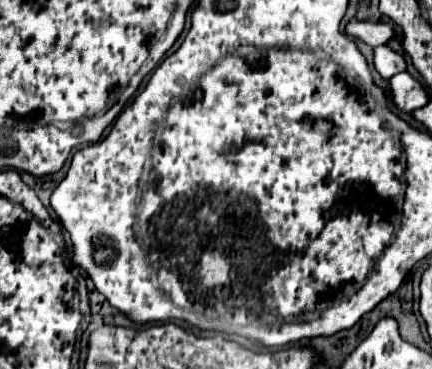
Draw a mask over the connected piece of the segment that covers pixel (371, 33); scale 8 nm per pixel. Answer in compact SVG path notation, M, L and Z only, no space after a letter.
M352 21L346 27L346 31L348 31L348 35L362 39L370 47L386 45L390 39L396 37L396 31L392 29L392 25L386 25L386 23L370 23L370 21L366 21L366 23Z

